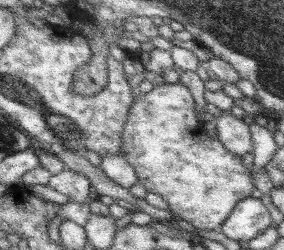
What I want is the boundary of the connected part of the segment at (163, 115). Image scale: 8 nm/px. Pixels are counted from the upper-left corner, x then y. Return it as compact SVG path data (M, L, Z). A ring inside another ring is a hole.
M181 82L178 83L165 83L154 86L152 90L148 93L144 91L137 91L134 100L131 104L131 109L129 110L128 116L126 117L126 122L124 123L124 128L121 134L122 144L120 154L135 168L136 177L138 178L138 183L146 188L147 193L158 194L162 196L164 202L168 204L169 210L186 220L200 230L220 230L221 226L224 224L226 218L234 210L234 207L245 198L250 197L250 194L256 190L254 182L252 182L252 172L254 166L246 167L242 163L241 156L230 152L217 138L210 137L206 129L204 129L203 124L198 121L197 112L195 111L195 102L190 94L188 88Z

